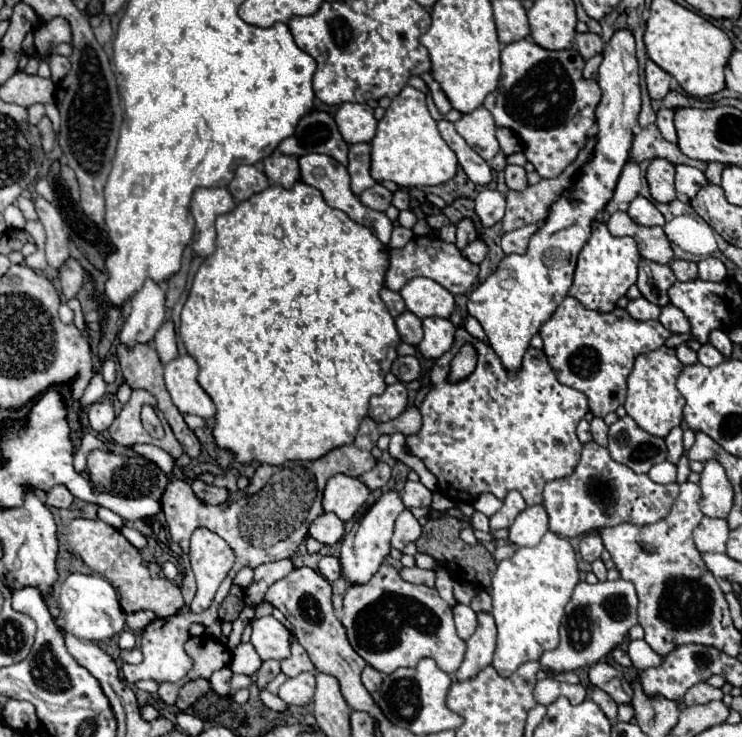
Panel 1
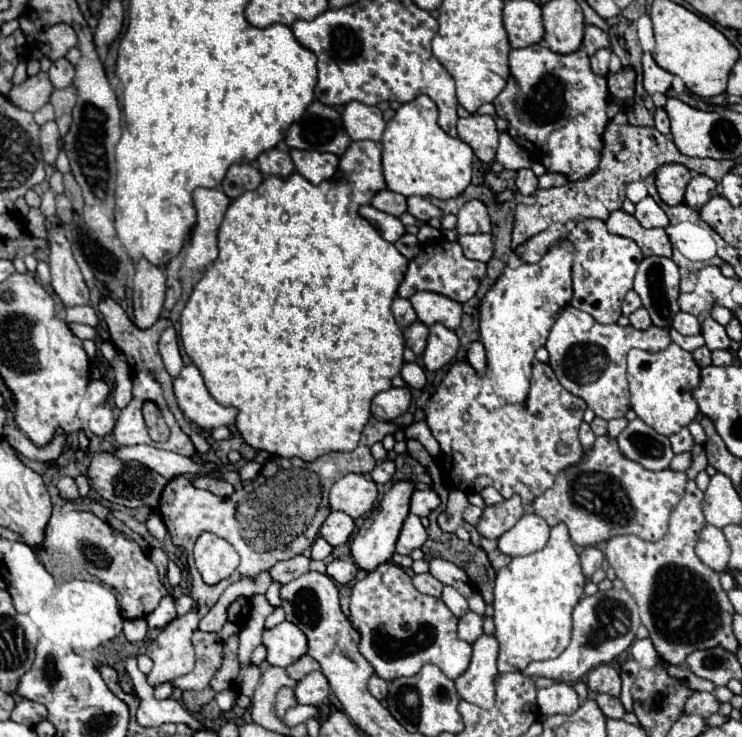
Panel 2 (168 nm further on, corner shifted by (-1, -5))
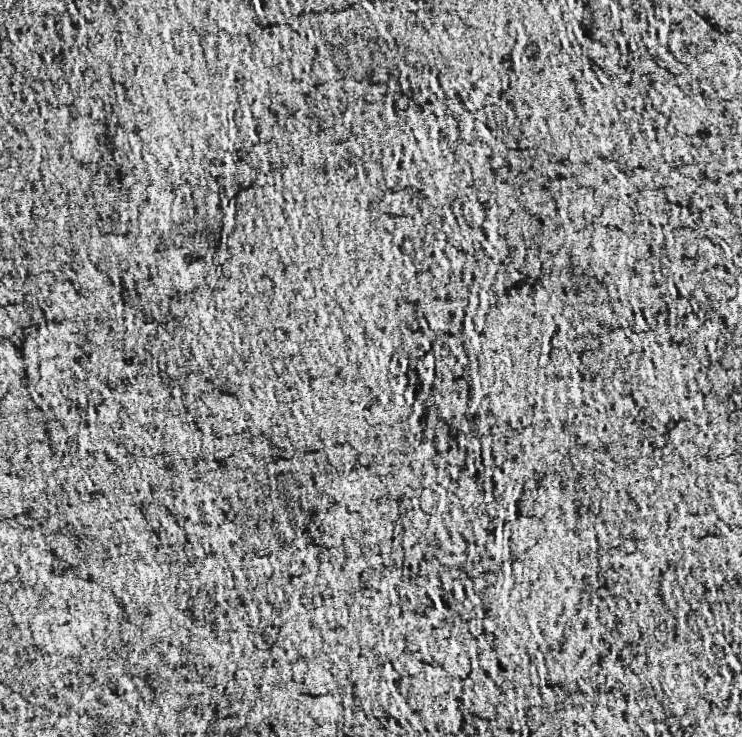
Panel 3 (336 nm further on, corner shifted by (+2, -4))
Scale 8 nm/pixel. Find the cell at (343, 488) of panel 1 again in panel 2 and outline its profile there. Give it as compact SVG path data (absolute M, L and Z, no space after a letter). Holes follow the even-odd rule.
M347 474L331 486L329 504L331 510L341 510L353 520L371 510L377 498L377 486L369 476Z

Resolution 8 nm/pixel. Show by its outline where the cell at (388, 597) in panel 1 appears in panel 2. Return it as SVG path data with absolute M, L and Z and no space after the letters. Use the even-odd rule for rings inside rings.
M393 562L379 564L375 572L369 572L363 580L357 580L353 584L349 610L351 610L349 620L351 620L353 628L361 634L359 652L373 666L375 674L387 682L401 678L401 676L415 676L421 670L421 666L427 662L437 664L443 670L443 674L451 680L455 680L459 674L463 674L465 668L469 666L471 644L457 638L457 618L443 604L443 600L421 594L411 584L411 578Z

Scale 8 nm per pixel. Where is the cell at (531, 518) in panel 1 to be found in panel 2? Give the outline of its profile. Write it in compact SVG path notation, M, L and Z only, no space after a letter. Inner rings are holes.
M525 514L511 530L507 530L499 540L499 550L509 556L525 556L543 550L549 538L549 524L537 514Z

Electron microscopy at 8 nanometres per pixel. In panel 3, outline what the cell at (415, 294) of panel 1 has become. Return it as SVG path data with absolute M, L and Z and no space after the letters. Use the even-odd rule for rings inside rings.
M424 297L424 301L416 303L416 309L432 331L440 331L440 333L456 337L460 333L460 323L464 319L467 304L468 299L450 301L450 299Z

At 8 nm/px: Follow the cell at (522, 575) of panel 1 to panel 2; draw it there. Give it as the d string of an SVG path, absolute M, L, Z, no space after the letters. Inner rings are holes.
M567 526L551 528L547 546L535 554L517 556L497 572L493 620L499 640L499 672L521 672L533 660L557 658L571 640L571 612L583 596L587 578L581 572L579 554L567 534Z

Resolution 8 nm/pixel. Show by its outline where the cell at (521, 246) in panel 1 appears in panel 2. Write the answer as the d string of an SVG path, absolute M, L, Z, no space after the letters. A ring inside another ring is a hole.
M597 218L569 220L563 230L543 230L519 244L513 252L521 262L539 262L543 252L557 242L565 242L573 254L573 300L571 306L591 314L599 324L613 324L621 316L621 302L633 288L633 278L643 252L631 238L613 236L605 228L605 222Z

